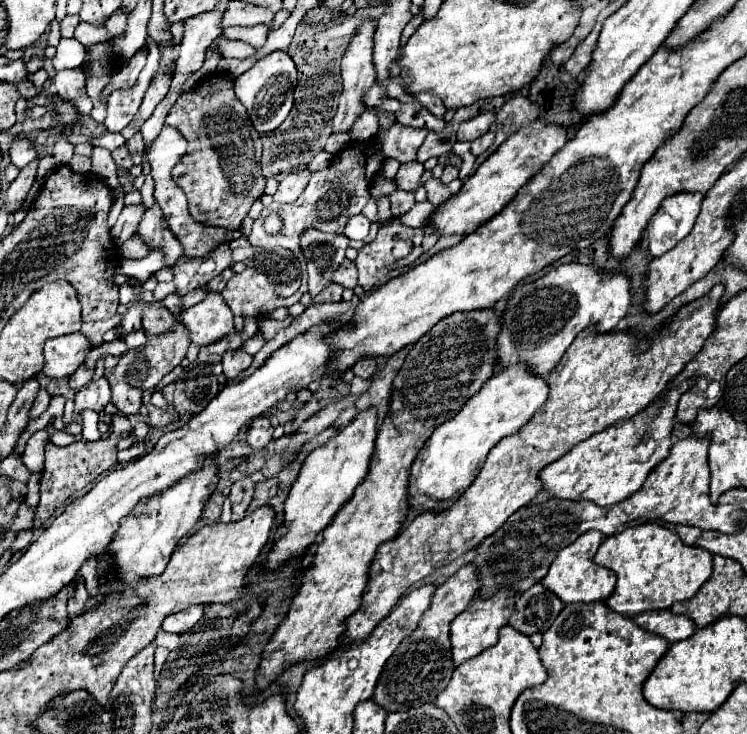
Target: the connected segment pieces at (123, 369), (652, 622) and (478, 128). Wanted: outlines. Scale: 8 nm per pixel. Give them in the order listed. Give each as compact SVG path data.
M182 310L174 314L176 322L168 332L150 336L148 342L140 350L132 348L132 350L124 352L122 356L118 356L116 368L106 372L106 380L110 382L110 388L112 388L112 402L118 408L118 412L122 412L126 416L136 414L142 406L142 394L146 390L154 390L154 386L162 380L162 376L168 374L170 370L174 370L186 358L186 350L192 340L190 340L190 332L180 322L180 314L182 314Z
M652 610L634 616L636 624L648 632L654 632L668 642L678 642L694 634L696 626L686 616L674 616L670 610Z
M480 114L480 116L476 116L468 122L462 122L460 128L458 128L458 140L472 142L472 140L480 138L482 134L488 132L492 120L494 120L494 114Z

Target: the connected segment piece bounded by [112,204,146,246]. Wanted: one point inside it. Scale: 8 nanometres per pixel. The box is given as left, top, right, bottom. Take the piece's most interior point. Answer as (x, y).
(129, 220)

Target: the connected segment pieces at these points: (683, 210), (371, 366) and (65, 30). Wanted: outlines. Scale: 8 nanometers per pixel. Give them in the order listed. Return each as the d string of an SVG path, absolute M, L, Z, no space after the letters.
M678 192L662 200L646 228L648 250L654 258L672 250L682 238L688 236L700 212L702 200L702 192Z
M364 356L356 362L356 366L352 366L352 372L364 380L370 378L370 374L376 370L376 358L374 356Z
M66 16L60 22L60 34L62 34L62 38L72 38L72 32L74 32L74 28L76 28L78 22L80 22L78 16Z

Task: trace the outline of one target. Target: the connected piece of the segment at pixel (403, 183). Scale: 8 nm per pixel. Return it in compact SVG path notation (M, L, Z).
M406 162L406 164L400 164L394 180L402 190L416 190L420 186L422 172L424 172L424 166L420 162Z

